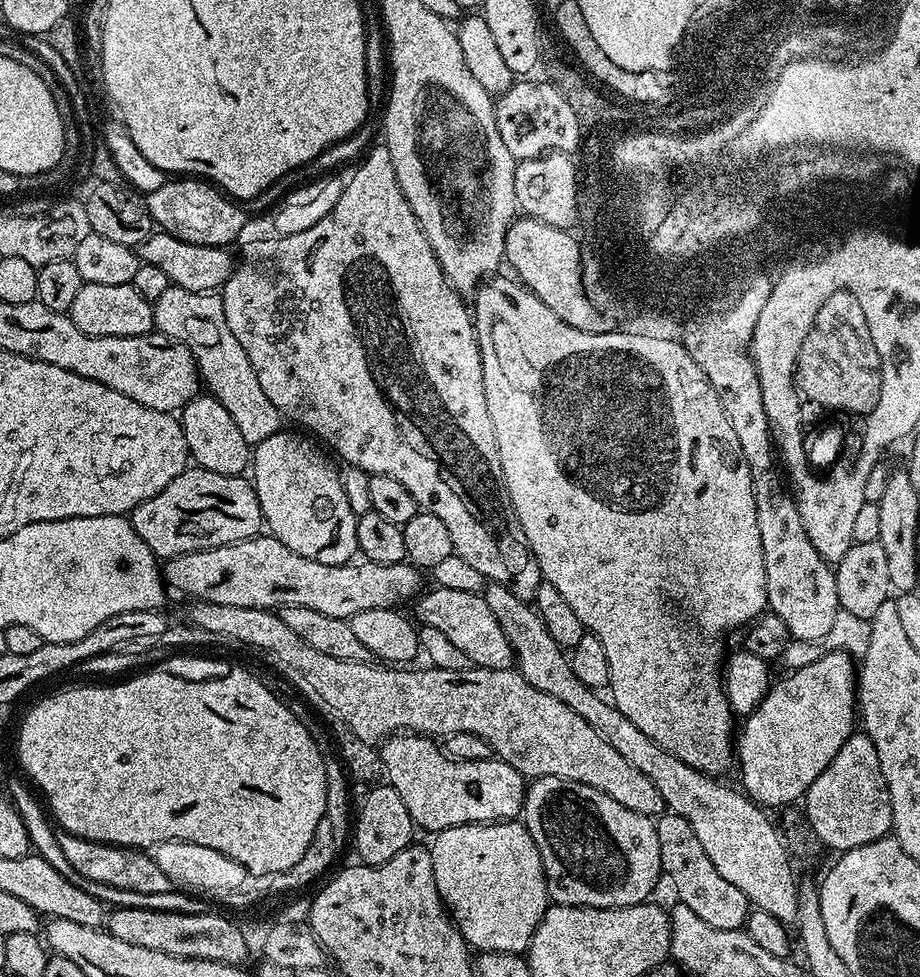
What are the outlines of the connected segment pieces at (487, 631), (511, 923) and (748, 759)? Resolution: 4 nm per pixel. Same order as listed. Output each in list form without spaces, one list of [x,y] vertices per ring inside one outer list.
[[[432,586],[432,589],[426,592],[415,601],[415,604],[417,603],[415,619],[423,627],[433,628],[446,634],[449,642],[454,642],[454,646],[458,646],[458,650],[466,654],[469,665],[477,668],[513,667],[514,657],[510,642],[506,634],[502,634],[502,626],[498,626],[498,618],[494,618],[494,613],[490,611],[490,606],[486,606],[480,592],[450,590],[439,586]]]
[[[502,820],[499,822],[489,822],[486,824],[463,824],[447,828],[441,832],[435,833],[433,844],[430,844],[432,854],[432,865],[434,866],[434,882],[438,886],[438,894],[444,902],[444,907],[450,913],[450,919],[456,925],[456,929],[464,935],[464,943],[469,949],[477,953],[482,952],[514,952],[517,954],[527,953],[528,941],[532,939],[534,930],[538,922],[544,916],[545,908],[549,907],[548,883],[544,881],[544,867],[542,858],[538,854],[538,846],[534,846],[534,838],[530,838],[528,829],[523,823],[516,820]]]
[[[841,650],[838,652],[824,652],[820,657],[812,663],[808,663],[804,667],[800,667],[791,671],[789,674],[784,674],[780,681],[773,683],[767,694],[762,698],[762,702],[752,713],[743,721],[744,729],[739,729],[738,732],[738,768],[740,764],[740,784],[745,796],[753,800],[755,804],[763,806],[765,809],[773,810],[772,808],[780,808],[783,804],[796,803],[808,792],[811,782],[818,778],[822,770],[826,768],[838,754],[838,750],[842,748],[842,743],[846,742],[846,738],[852,735],[856,725],[856,709],[858,706],[858,672],[853,657],[847,652]]]

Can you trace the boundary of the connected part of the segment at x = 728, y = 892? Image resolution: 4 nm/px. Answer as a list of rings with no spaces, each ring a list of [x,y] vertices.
[[[665,811],[655,817],[658,830],[658,850],[660,851],[660,867],[666,880],[672,883],[676,891],[675,899],[681,904],[690,906],[702,922],[714,926],[714,930],[740,930],[745,927],[750,905],[746,894],[738,890],[738,886],[726,882],[722,874],[710,862],[706,850],[702,850],[702,842],[698,842],[694,830],[690,830],[690,822],[678,814]]]

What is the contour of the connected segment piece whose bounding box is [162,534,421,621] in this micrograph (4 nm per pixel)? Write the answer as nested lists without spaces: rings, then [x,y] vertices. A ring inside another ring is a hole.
[[[261,534],[237,544],[169,556],[163,565],[162,575],[169,589],[177,588],[192,596],[188,598],[195,598],[205,604],[269,610],[306,606],[309,610],[318,610],[318,614],[347,621],[354,614],[362,614],[362,610],[404,606],[400,604],[406,603],[408,599],[411,601],[421,591],[421,573],[407,562],[356,563],[323,565],[287,549],[273,535]]]

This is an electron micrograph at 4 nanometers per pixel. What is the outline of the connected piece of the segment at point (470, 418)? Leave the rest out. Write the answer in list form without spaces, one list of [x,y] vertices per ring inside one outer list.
[[[383,146],[371,148],[355,165],[356,173],[347,177],[341,197],[321,221],[314,223],[304,233],[251,243],[239,249],[238,263],[222,289],[226,323],[230,325],[234,338],[238,338],[242,350],[246,350],[246,358],[250,358],[250,366],[254,366],[254,374],[266,398],[274,402],[281,417],[288,419],[289,416],[294,423],[309,428],[313,433],[308,432],[317,441],[325,440],[341,456],[344,464],[353,464],[371,475],[389,476],[396,482],[402,482],[402,486],[406,486],[414,498],[417,509],[442,518],[446,530],[450,530],[450,542],[455,555],[470,562],[470,566],[474,566],[474,570],[478,570],[485,581],[505,584],[518,598],[535,601],[536,587],[542,583],[540,567],[526,542],[526,534],[514,514],[514,506],[506,490],[502,462],[498,458],[498,442],[494,438],[494,425],[490,422],[490,410],[486,410],[482,358],[480,344],[476,340],[474,317],[469,305],[460,301],[463,300],[461,293],[448,284],[434,250],[430,250],[430,242],[426,242],[426,234],[414,216],[410,202],[398,186],[394,162],[390,162],[390,150]]]

